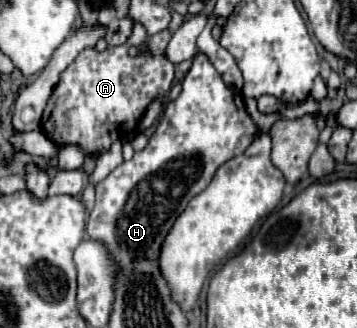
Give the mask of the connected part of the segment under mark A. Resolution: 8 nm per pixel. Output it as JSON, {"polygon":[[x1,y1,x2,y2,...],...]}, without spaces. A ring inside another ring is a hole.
{"polygon":[[137,22,133,26,133,34,127,38,125,44,107,48,105,52,97,52,95,48,85,48,75,58,75,62,67,66,67,70,61,74,59,84,51,92,51,98,43,112,43,124,41,124,43,132,59,146,77,144,87,154,95,154,95,156,109,150,109,146,113,142,127,138,127,134,131,136,137,130,137,124,139,124,143,112,155,100,155,96,163,96,165,92,169,92,169,88,173,84,175,70,173,70,173,64,165,58,165,46,169,40,171,40,169,30,157,32,155,36,147,36,143,24],[131,46,145,46,145,50,141,50,139,56,129,56]]}

